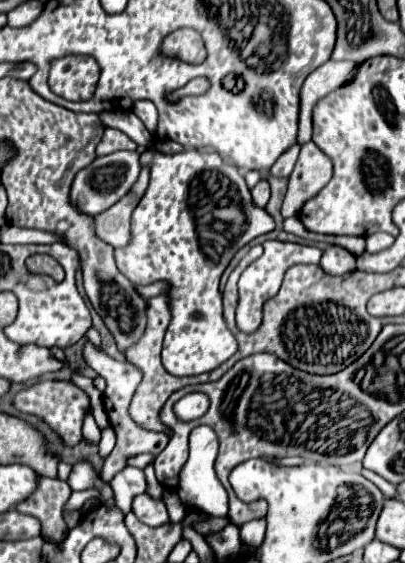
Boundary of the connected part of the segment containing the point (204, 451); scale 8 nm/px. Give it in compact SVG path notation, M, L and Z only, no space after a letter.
M197 426L189 436L189 460L179 476L179 498L185 506L201 508L209 516L227 516L227 492L215 476L215 456L217 456L217 436L209 426Z

